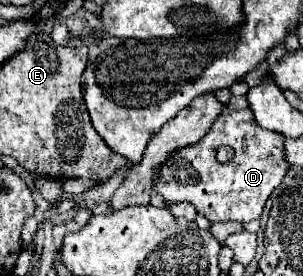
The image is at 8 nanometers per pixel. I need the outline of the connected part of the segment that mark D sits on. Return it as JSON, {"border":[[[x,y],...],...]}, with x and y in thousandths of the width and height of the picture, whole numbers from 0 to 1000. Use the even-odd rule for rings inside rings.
{"border":[[[739,391],[653,522],[587,543],[535,601],[528,638],[515,645],[515,696],[535,703],[554,739],[627,732],[647,768],[680,783],[693,804],[772,797],[805,812],[858,790],[884,710],[931,659],[944,616],[937,493],[858,464],[818,391]],[[726,529],[759,529],[772,543],[772,565],[746,594],[713,580],[713,543]]]}

